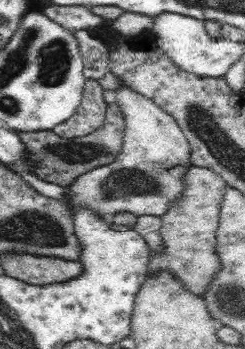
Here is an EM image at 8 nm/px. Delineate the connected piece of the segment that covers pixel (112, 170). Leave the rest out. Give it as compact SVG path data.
M128 87L116 90L115 102L125 120L122 150L114 162L78 176L68 187L68 197L72 205L86 207L100 218L121 213L162 216L186 190L186 171L194 167L189 140L174 117Z

